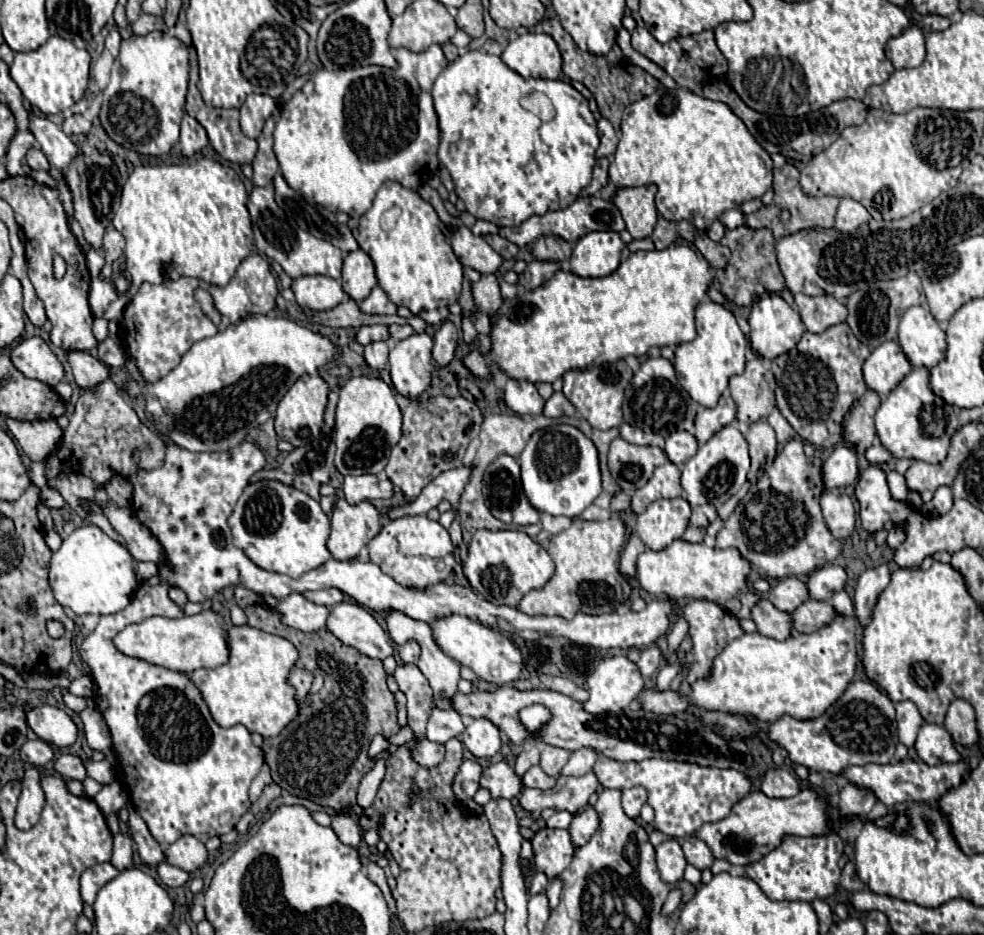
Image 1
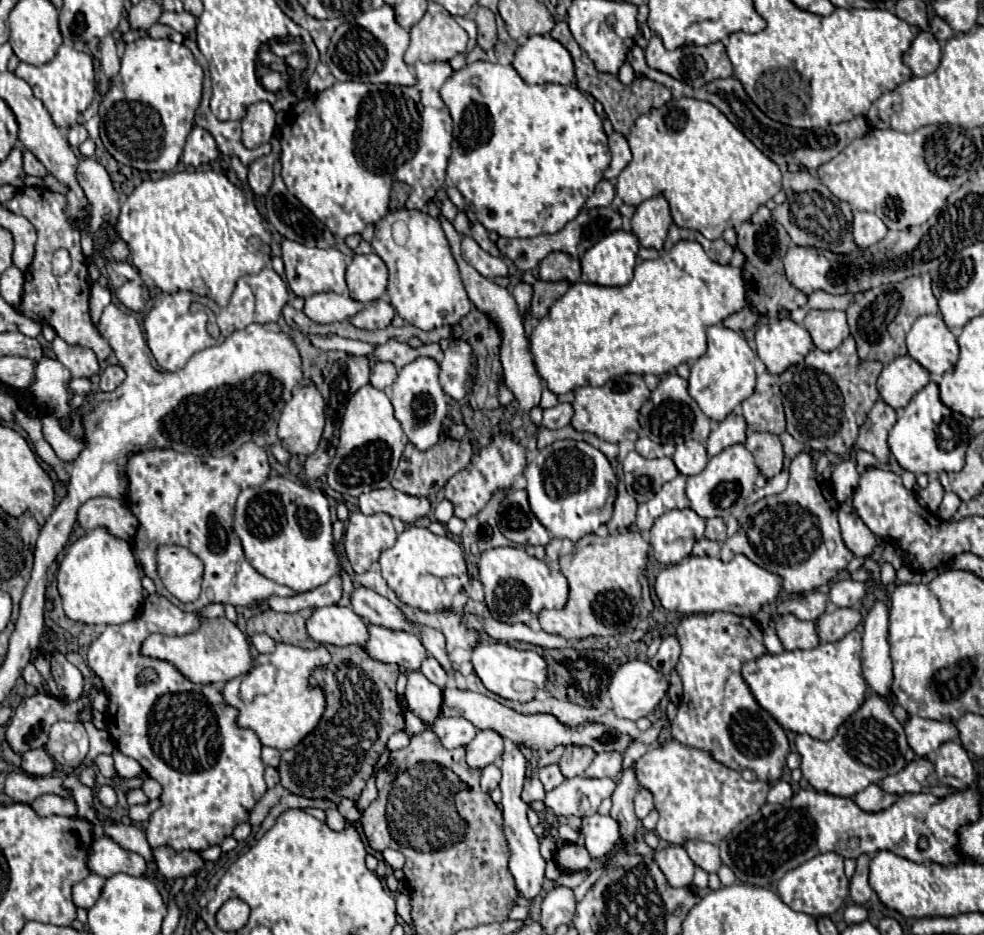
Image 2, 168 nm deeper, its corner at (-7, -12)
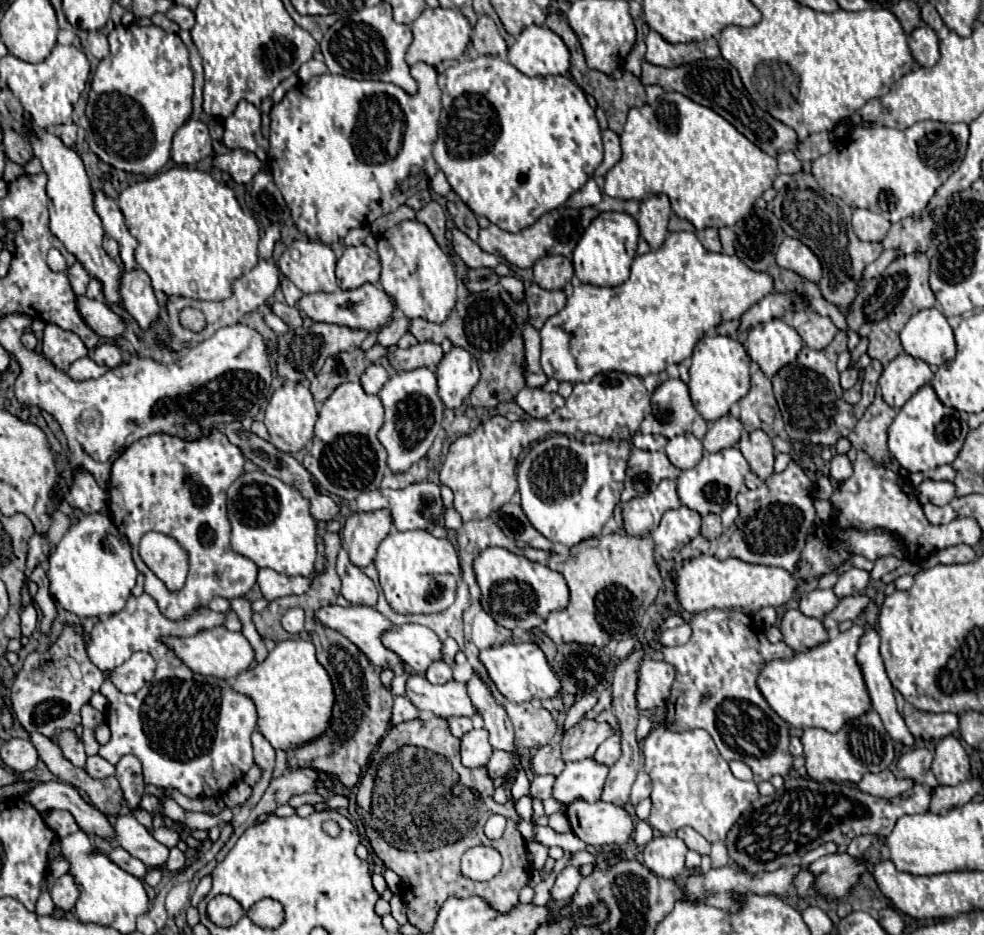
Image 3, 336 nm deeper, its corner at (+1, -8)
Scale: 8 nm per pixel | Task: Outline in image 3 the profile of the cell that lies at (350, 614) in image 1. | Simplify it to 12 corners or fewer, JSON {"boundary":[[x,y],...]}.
{"boundary":[[390,627],[380,639],[408,669],[424,677],[442,659],[442,643],[428,627]]}

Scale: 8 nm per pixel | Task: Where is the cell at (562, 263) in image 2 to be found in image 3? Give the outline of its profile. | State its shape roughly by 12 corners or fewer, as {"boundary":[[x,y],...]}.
{"boundary":[[546,255],[534,263],[534,281],[562,289],[574,276],[570,258]]}

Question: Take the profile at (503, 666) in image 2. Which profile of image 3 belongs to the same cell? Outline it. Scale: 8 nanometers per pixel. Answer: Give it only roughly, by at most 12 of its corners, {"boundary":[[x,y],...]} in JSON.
{"boundary":[[536,643],[482,649],[512,703],[552,699],[560,681]]}

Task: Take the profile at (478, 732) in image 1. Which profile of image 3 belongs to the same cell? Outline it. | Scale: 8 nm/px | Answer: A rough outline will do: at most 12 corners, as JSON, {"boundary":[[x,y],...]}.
{"boundary":[[486,729],[462,737],[462,765],[484,767],[492,757]]}

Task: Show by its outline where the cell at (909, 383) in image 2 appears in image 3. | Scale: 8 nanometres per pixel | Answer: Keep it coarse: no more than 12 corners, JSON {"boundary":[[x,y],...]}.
{"boundary":[[900,353],[882,371],[884,401],[898,411],[932,377],[922,359]]}

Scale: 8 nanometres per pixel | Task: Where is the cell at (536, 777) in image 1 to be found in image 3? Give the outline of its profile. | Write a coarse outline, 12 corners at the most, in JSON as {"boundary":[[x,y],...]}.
{"boundary":[[548,743],[534,751],[536,775],[560,775],[560,745]]}

